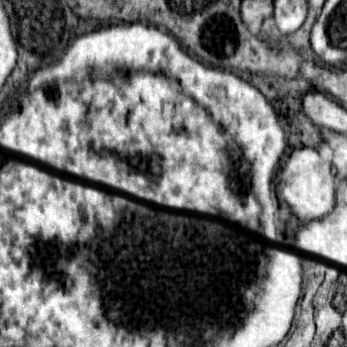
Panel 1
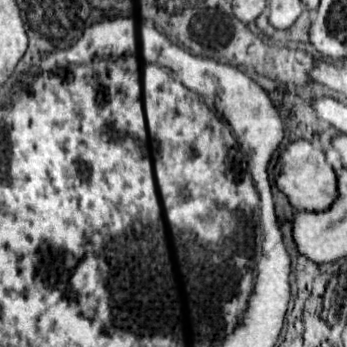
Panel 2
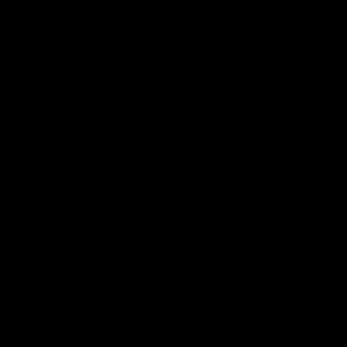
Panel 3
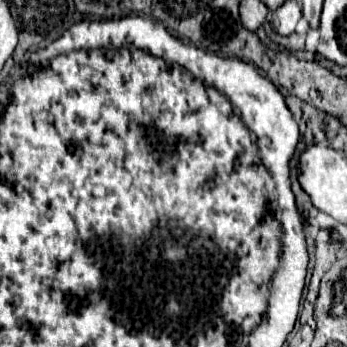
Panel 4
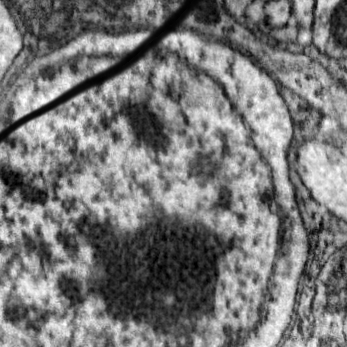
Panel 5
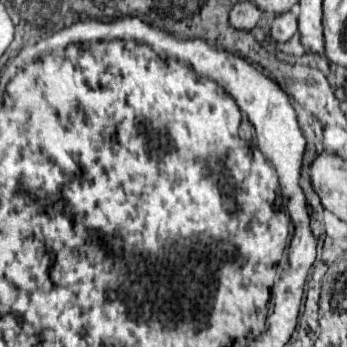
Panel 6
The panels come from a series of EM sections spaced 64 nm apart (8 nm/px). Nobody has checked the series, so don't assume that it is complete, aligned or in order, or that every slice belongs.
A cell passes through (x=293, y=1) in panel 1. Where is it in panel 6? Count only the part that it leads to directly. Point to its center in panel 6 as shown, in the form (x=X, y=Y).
(x=283, y=28)

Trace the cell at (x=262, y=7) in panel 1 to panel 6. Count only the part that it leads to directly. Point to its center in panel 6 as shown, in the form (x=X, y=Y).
(x=244, y=16)

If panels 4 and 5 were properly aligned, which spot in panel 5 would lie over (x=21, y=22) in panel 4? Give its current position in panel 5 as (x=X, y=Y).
(x=27, y=30)

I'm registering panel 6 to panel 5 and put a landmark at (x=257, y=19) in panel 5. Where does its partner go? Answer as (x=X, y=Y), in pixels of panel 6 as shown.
(x=266, y=30)

